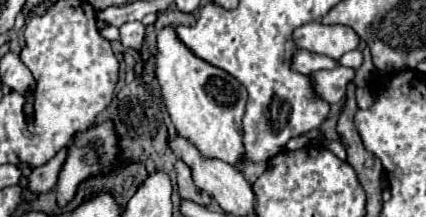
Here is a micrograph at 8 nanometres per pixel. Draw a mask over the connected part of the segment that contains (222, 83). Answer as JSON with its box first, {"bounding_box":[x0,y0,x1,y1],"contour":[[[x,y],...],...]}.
{"bounding_box":[157,27,247,165],"contour":[[[163,27],[157,31],[157,83],[161,87],[163,101],[167,105],[169,117],[175,125],[175,129],[187,137],[205,157],[215,157],[231,165],[241,163],[243,155],[243,131],[241,131],[241,119],[245,113],[247,103],[247,89],[227,71],[199,59],[193,55],[187,45],[183,45],[175,33],[175,27]]]}

